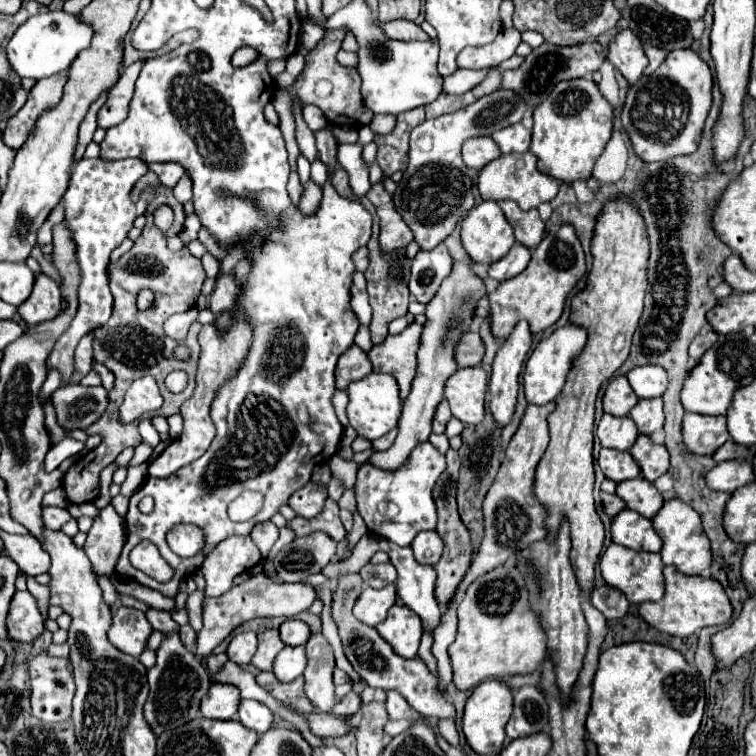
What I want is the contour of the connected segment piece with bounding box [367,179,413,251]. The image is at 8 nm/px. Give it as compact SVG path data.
M383 179L369 189L367 197L377 207L377 215L381 219L381 235L379 235L381 249L395 251L399 247L407 247L413 241L413 233L403 221L403 217L399 217L393 205L393 197L383 187Z

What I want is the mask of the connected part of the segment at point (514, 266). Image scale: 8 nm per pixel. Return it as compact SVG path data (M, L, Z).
M515 243L503 259L495 261L495 263L489 267L489 277L497 279L497 281L511 279L511 277L519 275L519 273L527 267L529 259L531 259L531 249L527 249L527 247L521 245L521 243Z

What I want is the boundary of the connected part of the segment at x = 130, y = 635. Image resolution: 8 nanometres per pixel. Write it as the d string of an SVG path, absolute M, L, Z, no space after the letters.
M119 607L113 613L111 629L107 631L107 639L123 653L139 657L147 645L147 637L151 635L151 625L145 619L145 613L133 607Z

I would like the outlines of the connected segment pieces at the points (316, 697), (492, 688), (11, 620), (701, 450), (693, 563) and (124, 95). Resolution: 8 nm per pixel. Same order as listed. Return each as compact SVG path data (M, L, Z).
M313 635L305 649L309 659L305 669L305 695L315 709L329 713L335 705L335 685L331 679L335 669L333 649L323 635Z
M491 679L483 681L481 685L475 687L471 697L467 699L465 705L465 715L463 715L463 735L467 739L467 745L477 753L477 755L497 755L503 749L505 741L505 723L509 721L513 711L511 703L511 689L505 687L501 681Z
M15 591L7 615L7 631L9 639L15 641L33 641L43 633L43 617L37 599L29 591Z
M685 413L683 417L683 443L689 453L713 455L729 439L727 417L709 417Z
M671 499L663 505L663 509L659 509L659 513L651 521L653 521L653 529L663 539L661 557L665 565L673 565L683 575L707 573L707 569L711 567L711 547L707 535L703 533L701 517L693 507L689 507L681 499Z
M133 63L131 67L123 69L121 81L117 81L115 87L109 91L107 103L101 107L101 111L98 111L97 114L98 127L101 129L107 130L109 127L115 127L127 117L129 101L133 97L133 85L141 71L141 65L143 63Z

